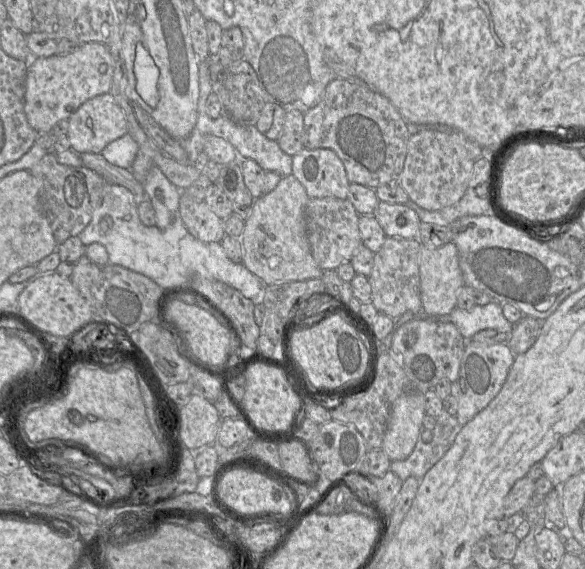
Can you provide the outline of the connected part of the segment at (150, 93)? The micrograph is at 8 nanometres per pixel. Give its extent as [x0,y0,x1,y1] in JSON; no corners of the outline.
[134,42,159,106]

